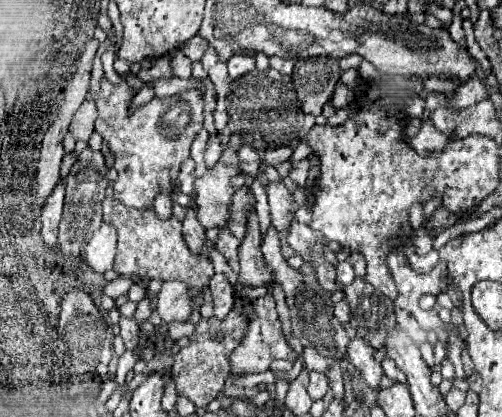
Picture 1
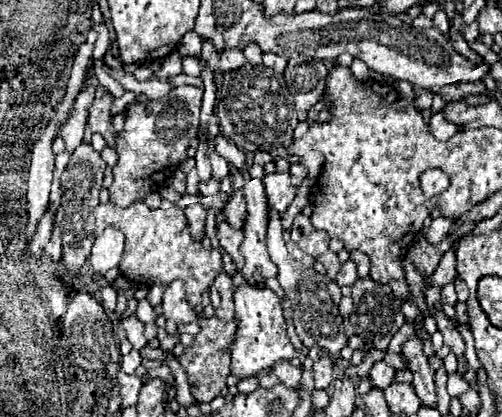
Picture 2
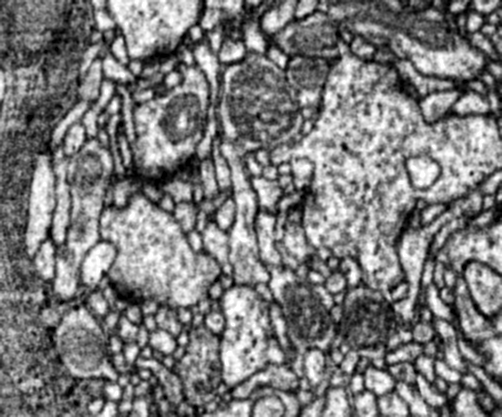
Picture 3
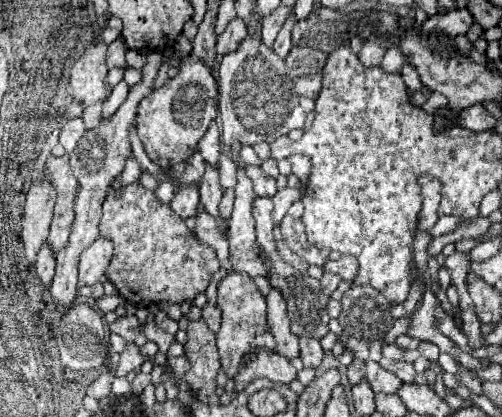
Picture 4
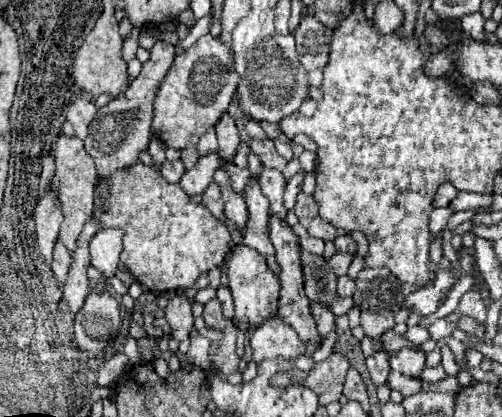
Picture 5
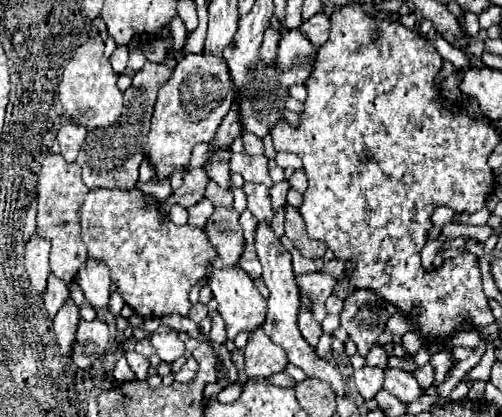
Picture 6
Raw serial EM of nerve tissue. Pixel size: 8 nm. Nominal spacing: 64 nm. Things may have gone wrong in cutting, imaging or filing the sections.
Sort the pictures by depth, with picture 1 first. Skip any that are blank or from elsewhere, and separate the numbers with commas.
1, 2, 3, 4, 5, 6

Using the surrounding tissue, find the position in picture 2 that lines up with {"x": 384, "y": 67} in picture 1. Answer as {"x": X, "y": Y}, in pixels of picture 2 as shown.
{"x": 378, "y": 70}

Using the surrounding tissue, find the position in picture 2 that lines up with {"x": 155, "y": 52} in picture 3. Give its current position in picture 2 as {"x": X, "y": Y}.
{"x": 151, "y": 50}

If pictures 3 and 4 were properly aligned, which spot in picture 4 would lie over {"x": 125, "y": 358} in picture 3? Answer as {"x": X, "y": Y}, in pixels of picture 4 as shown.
{"x": 125, "y": 353}

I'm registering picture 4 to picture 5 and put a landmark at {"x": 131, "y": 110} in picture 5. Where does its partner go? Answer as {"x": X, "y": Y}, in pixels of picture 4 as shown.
{"x": 119, "y": 127}

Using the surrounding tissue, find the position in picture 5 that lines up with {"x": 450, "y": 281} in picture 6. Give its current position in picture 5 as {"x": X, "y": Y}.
{"x": 459, "y": 261}

